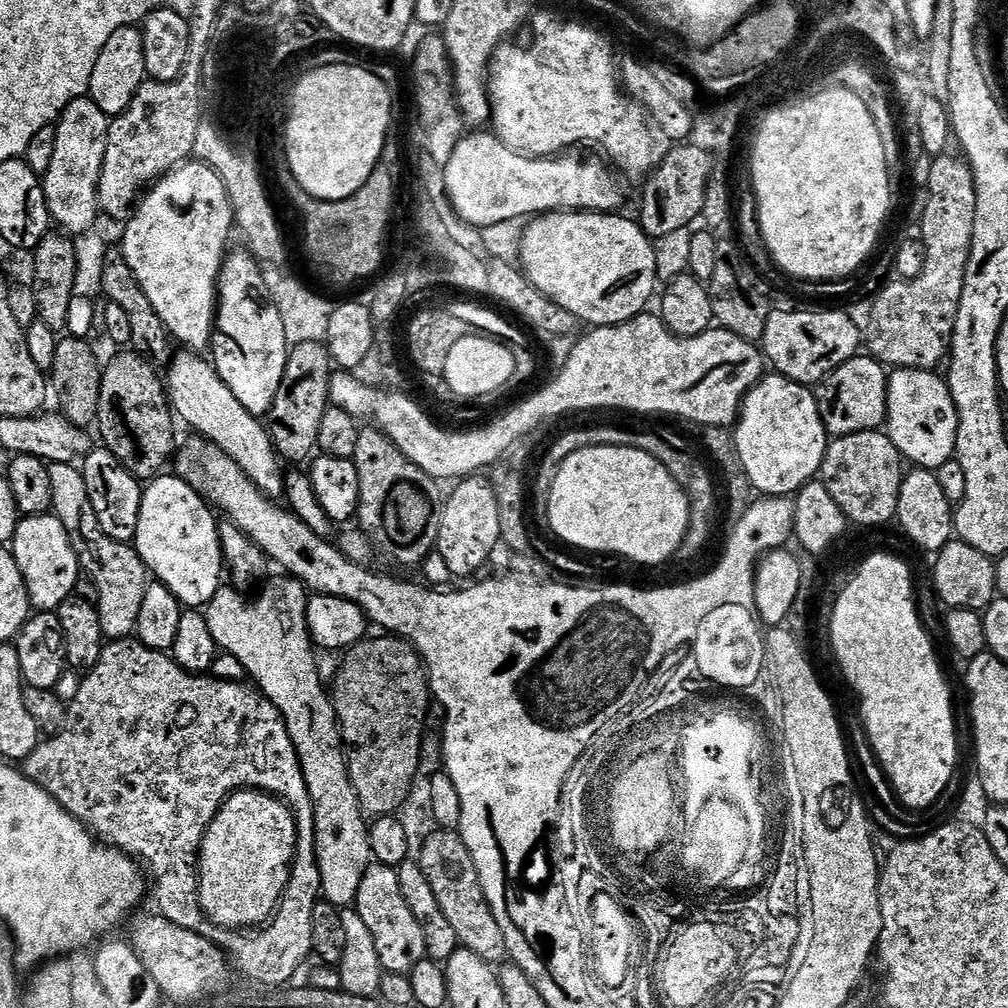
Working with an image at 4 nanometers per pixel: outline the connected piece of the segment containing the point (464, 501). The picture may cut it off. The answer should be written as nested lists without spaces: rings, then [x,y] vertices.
[[[484,474],[466,476],[455,485],[452,493],[447,493],[440,519],[440,529],[435,551],[440,552],[440,560],[456,576],[472,576],[492,556],[492,551],[501,543],[499,530],[499,504],[491,479]]]

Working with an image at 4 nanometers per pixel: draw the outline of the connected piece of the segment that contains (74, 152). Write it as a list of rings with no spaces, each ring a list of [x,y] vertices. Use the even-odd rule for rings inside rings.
[[[89,96],[71,100],[57,121],[52,158],[42,183],[48,212],[67,235],[86,232],[99,216],[100,170],[108,145],[109,123],[110,118]]]

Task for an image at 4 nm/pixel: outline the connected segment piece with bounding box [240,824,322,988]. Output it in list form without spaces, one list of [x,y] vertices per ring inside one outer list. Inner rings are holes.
[[[304,824],[297,827],[297,850],[296,856],[292,863],[291,878],[288,879],[287,888],[283,892],[280,905],[276,909],[276,914],[269,921],[267,926],[261,927],[258,935],[252,942],[244,942],[240,948],[246,958],[240,962],[241,972],[249,981],[262,983],[269,988],[280,988],[291,980],[300,966],[311,957],[313,946],[313,912],[319,903],[322,894],[321,890],[321,874],[316,864],[316,856],[304,856]]]

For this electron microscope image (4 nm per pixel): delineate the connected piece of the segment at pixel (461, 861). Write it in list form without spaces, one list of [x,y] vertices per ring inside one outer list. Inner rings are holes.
[[[425,839],[423,843],[426,852],[418,852],[418,863],[422,866],[426,878],[430,878],[430,886],[434,886],[438,906],[442,906],[442,914],[446,914],[450,926],[454,926],[454,934],[460,939],[461,945],[478,954],[478,958],[490,965],[499,965],[506,956],[502,929],[491,913],[488,892],[481,887],[467,846],[462,845],[460,852],[428,852],[429,840]]]

